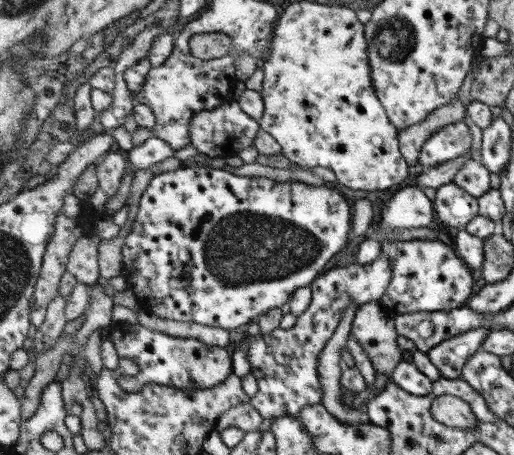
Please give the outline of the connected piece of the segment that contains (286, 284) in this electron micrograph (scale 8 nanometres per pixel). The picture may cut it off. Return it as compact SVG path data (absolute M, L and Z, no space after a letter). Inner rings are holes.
M189 166L173 172L156 174L142 193L138 209L131 233L125 237L122 245L125 281L137 299L138 305L165 319L201 323L223 329L235 329L235 327L247 325L255 317L261 317L270 309L278 309L283 303L289 303L294 291L300 287L309 286L311 281L317 280L317 273L325 269L331 257L343 251L349 235L349 207L339 191L333 191L333 188L327 189L327 187L313 187L298 181L275 182L267 177L239 176L223 171L222 168Z

